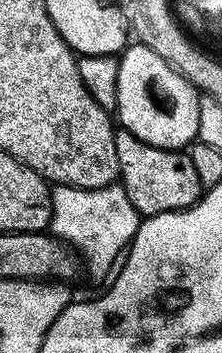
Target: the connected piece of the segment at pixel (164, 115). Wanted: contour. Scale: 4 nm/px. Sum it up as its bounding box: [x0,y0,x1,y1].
[116,42,200,149]

